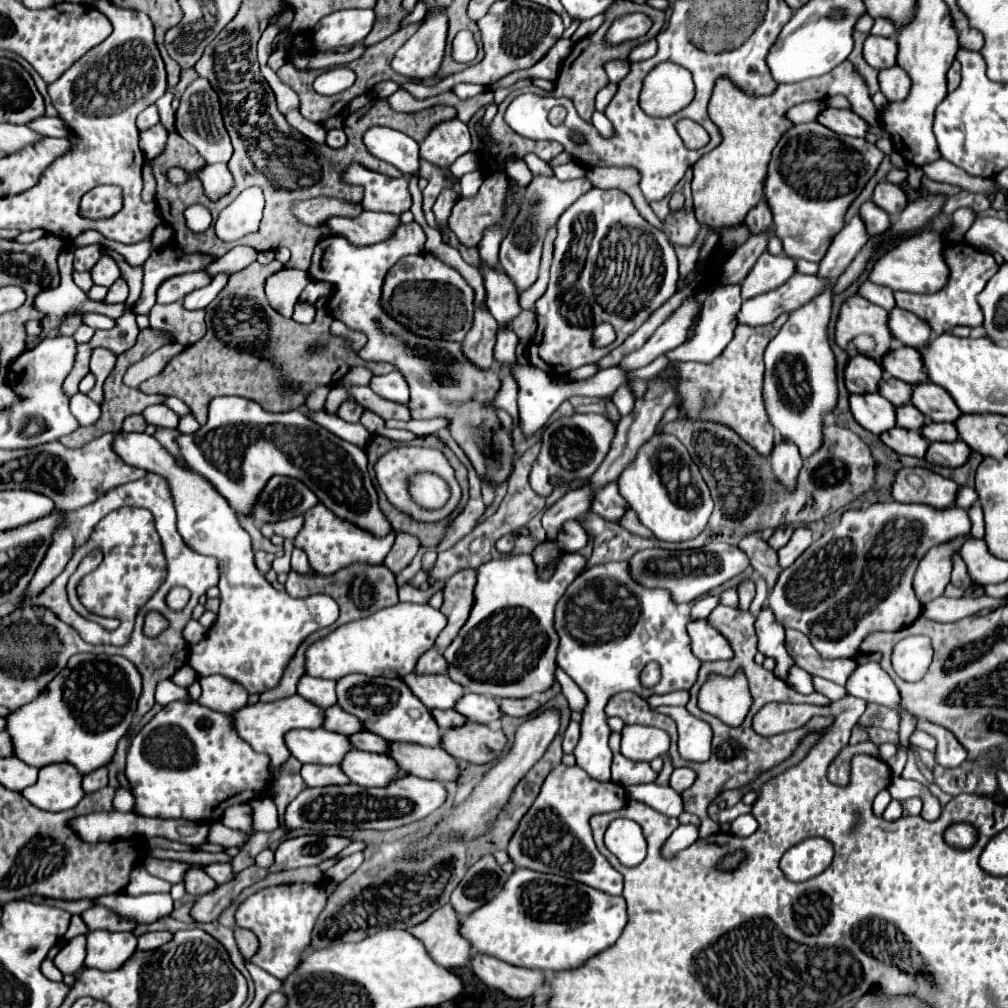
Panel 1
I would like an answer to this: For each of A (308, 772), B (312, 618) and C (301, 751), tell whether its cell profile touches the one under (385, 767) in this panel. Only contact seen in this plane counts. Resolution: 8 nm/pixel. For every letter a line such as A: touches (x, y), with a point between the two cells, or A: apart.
A: touches (345, 774)
B: apart
C: touches (345, 755)

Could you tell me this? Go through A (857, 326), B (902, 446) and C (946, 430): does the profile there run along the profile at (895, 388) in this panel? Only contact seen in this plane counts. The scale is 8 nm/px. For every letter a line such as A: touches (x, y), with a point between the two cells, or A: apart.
A: apart
B: apart
C: apart

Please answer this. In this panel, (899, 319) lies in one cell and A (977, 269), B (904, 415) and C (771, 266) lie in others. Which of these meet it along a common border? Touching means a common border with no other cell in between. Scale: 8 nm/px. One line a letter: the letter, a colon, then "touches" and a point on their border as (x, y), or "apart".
A: touches (918, 317)
B: apart
C: apart

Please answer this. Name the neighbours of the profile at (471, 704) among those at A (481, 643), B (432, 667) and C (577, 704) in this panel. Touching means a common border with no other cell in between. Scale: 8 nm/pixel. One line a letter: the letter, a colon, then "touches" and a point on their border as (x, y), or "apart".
A: touches (483, 695)
B: apart
C: apart

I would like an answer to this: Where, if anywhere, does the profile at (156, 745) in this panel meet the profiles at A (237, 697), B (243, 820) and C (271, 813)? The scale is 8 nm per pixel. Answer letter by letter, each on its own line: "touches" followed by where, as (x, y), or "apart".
A: touches (212, 708)
B: touches (231, 805)
C: touches (255, 798)

